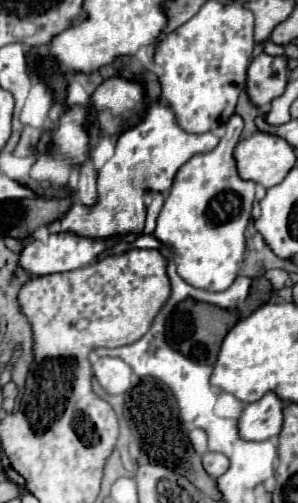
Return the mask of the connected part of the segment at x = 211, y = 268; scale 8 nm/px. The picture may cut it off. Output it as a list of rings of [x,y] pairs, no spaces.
[[[232,115],[230,121],[226,123],[226,133],[220,139],[220,143],[208,151],[208,153],[198,153],[194,155],[190,161],[186,161],[186,165],[182,165],[182,169],[176,173],[172,189],[162,205],[162,211],[158,213],[156,219],[156,229],[154,229],[154,237],[164,243],[176,263],[176,271],[178,275],[190,283],[192,287],[198,289],[206,289],[206,291],[226,291],[234,279],[238,277],[240,269],[244,267],[244,253],[246,253],[246,227],[250,221],[250,211],[252,211],[252,203],[254,203],[254,181],[244,181],[238,177],[236,171],[236,163],[234,163],[234,147],[240,139],[244,121],[240,115]]]

